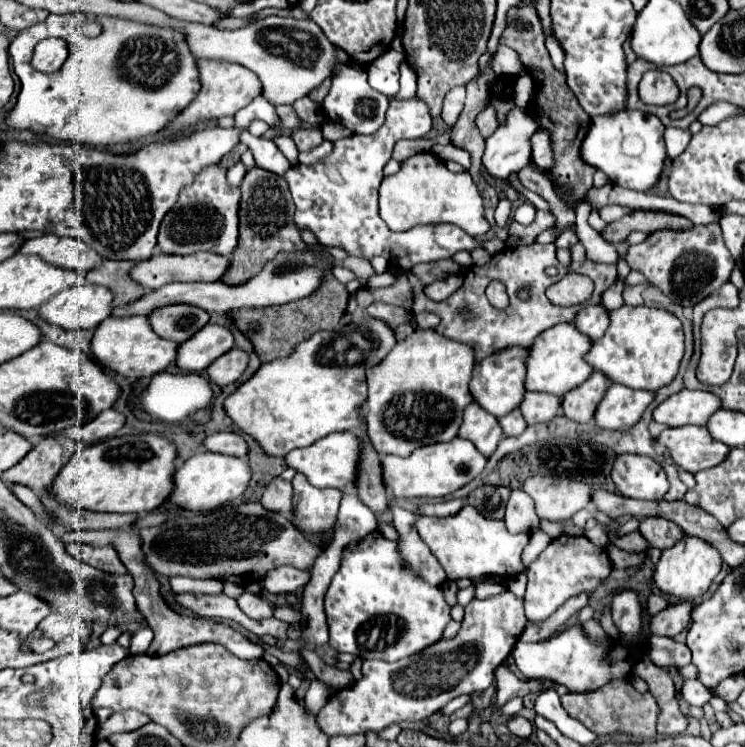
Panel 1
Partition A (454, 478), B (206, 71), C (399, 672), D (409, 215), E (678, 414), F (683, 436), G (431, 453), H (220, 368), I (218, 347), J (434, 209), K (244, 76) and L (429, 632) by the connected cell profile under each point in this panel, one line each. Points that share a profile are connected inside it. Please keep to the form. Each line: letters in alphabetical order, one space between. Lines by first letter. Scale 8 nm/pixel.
A G
B K
C
D J
E
F
H
I
L

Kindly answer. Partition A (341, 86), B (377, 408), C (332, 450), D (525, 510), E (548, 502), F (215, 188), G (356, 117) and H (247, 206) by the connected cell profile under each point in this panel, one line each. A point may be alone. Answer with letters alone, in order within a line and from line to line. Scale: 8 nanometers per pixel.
A G
B
C
D
E
F
H

